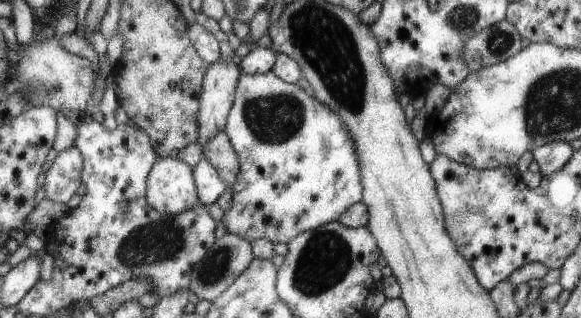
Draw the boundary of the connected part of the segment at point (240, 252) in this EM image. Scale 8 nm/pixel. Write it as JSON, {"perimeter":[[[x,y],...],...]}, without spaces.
{"perimeter":[[[225,232],[220,239],[208,247],[207,253],[192,267],[191,282],[188,289],[197,295],[199,300],[212,302],[222,291],[225,291],[236,277],[247,269],[253,259],[247,240]]]}

